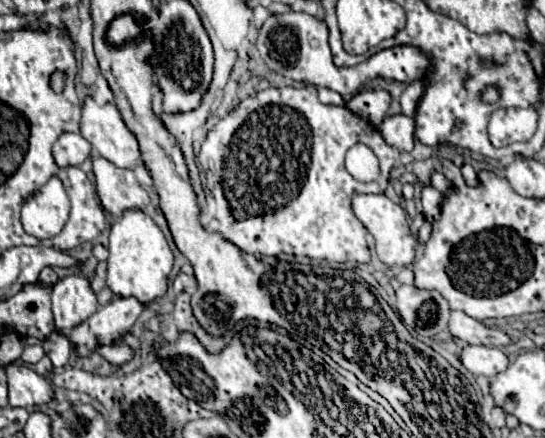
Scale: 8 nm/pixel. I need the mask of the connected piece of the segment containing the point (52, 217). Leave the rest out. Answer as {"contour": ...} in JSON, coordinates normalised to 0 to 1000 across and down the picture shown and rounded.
{"contour":[[[95,404],[70,441],[55,445],[40,468],[44,527],[70,541],[92,546],[106,537],[125,505],[128,459],[114,413]]]}

